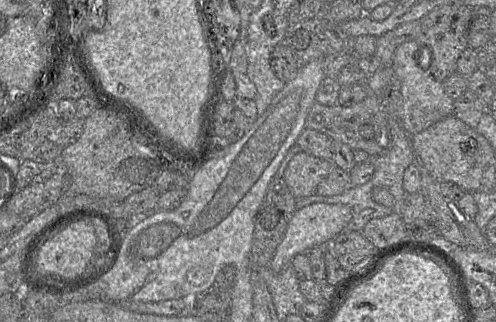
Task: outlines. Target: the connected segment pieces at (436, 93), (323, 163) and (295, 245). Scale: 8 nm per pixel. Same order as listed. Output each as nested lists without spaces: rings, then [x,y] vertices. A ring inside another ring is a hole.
[[[410,40],[397,46],[390,63],[400,82],[402,94],[400,123],[410,135],[427,129],[440,120],[453,115],[454,101],[444,91],[443,82],[436,80],[429,71],[419,68],[414,62],[415,52],[421,48],[419,40]]]
[[[297,153],[284,171],[284,180],[295,198],[316,194],[318,184],[331,172],[332,161]]]
[[[313,203],[295,211],[282,242],[276,249],[269,269],[274,273],[281,272],[298,254],[306,253],[312,248],[326,246],[339,235],[352,219],[352,211],[344,204]]]

